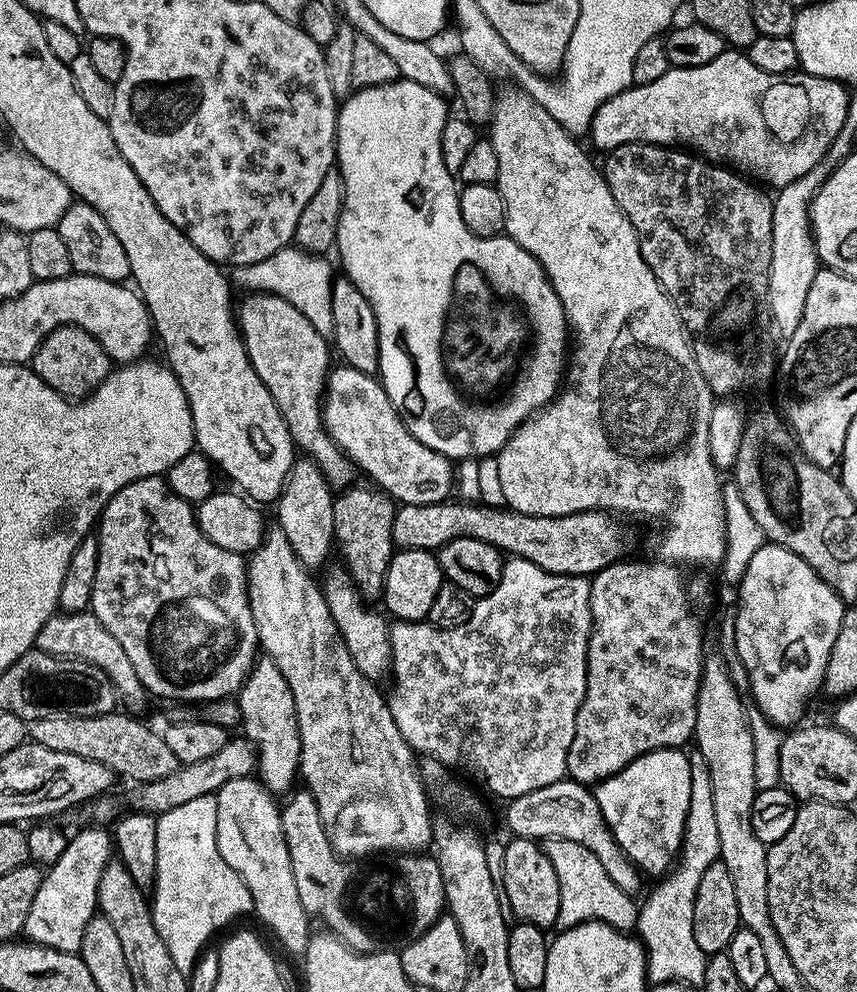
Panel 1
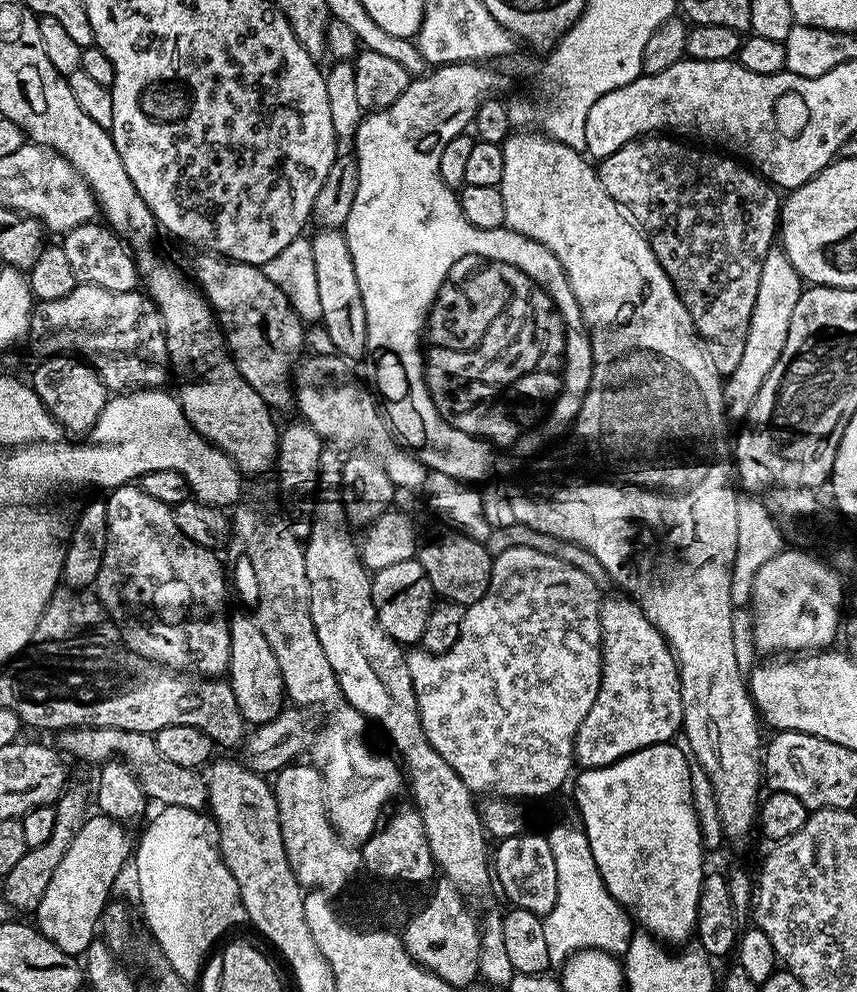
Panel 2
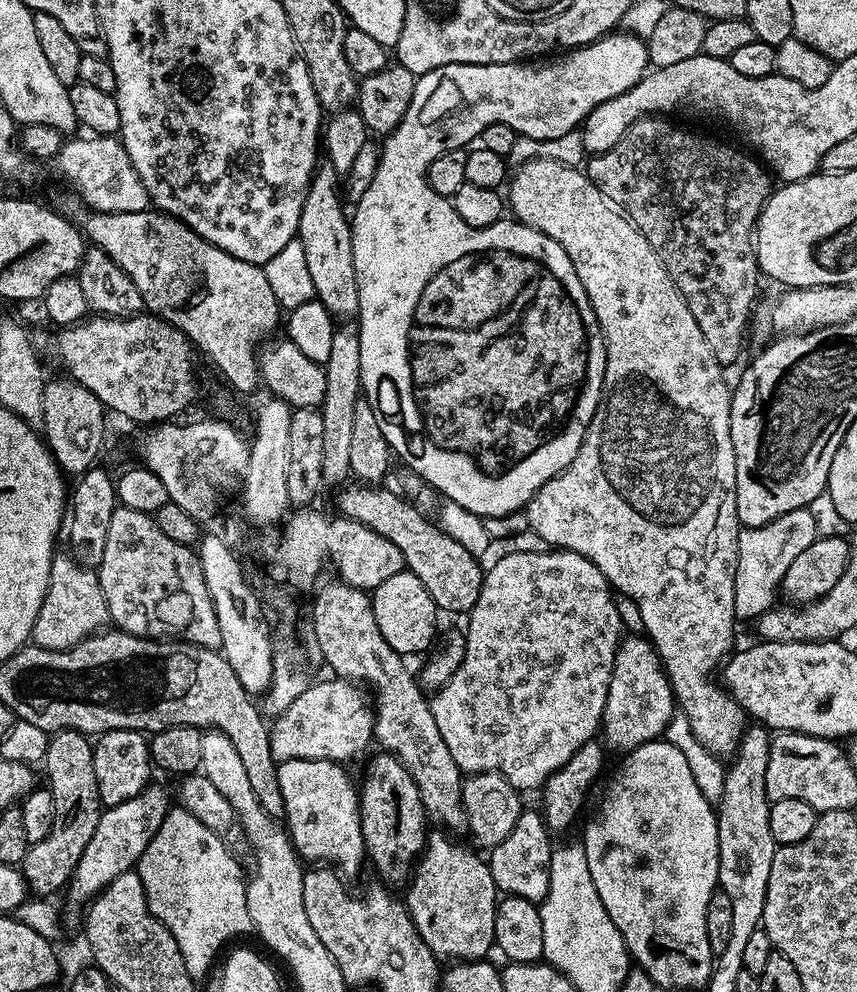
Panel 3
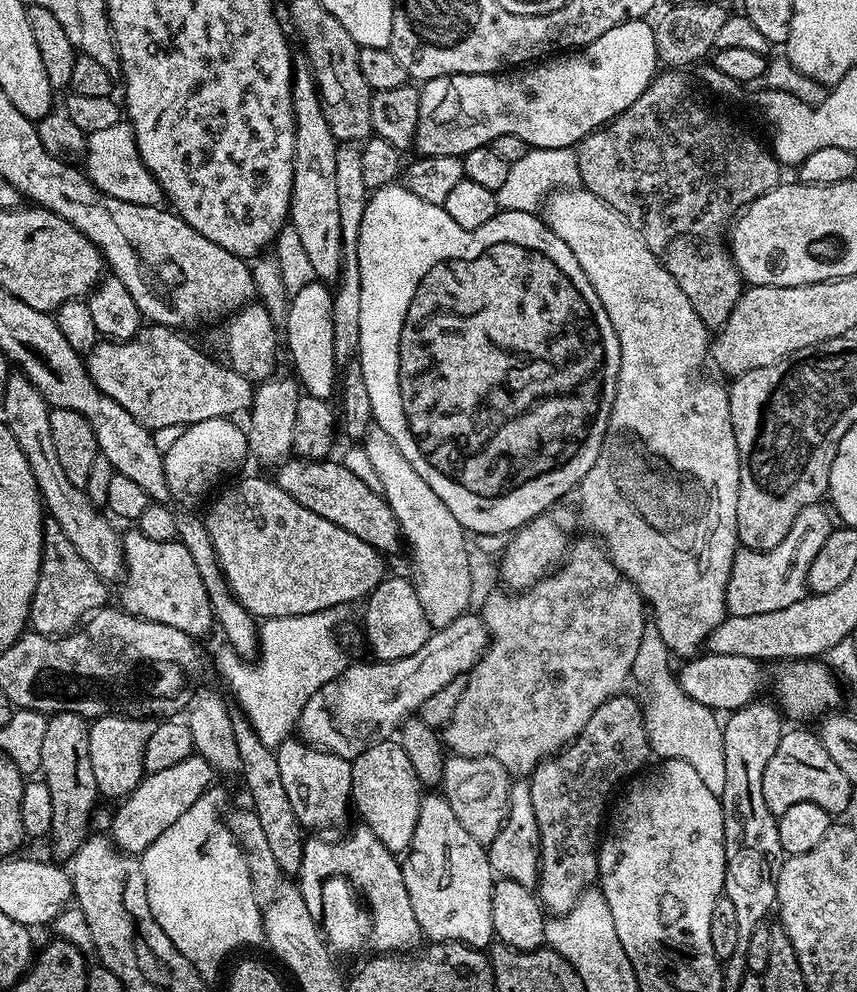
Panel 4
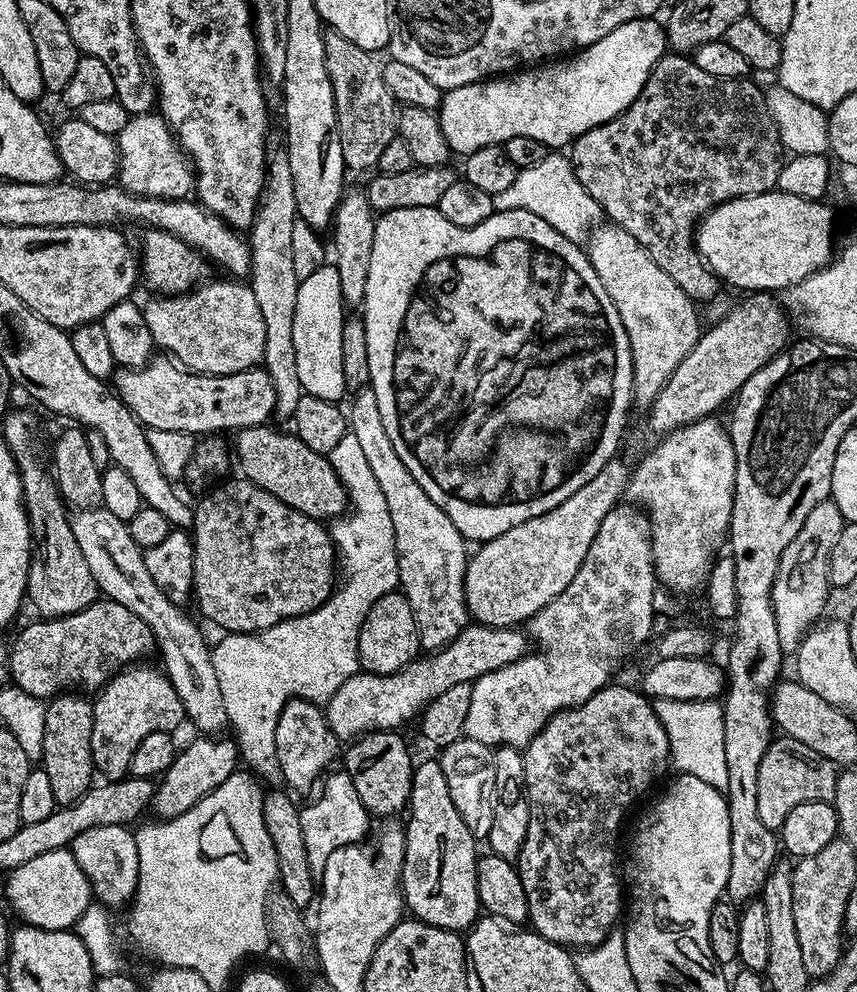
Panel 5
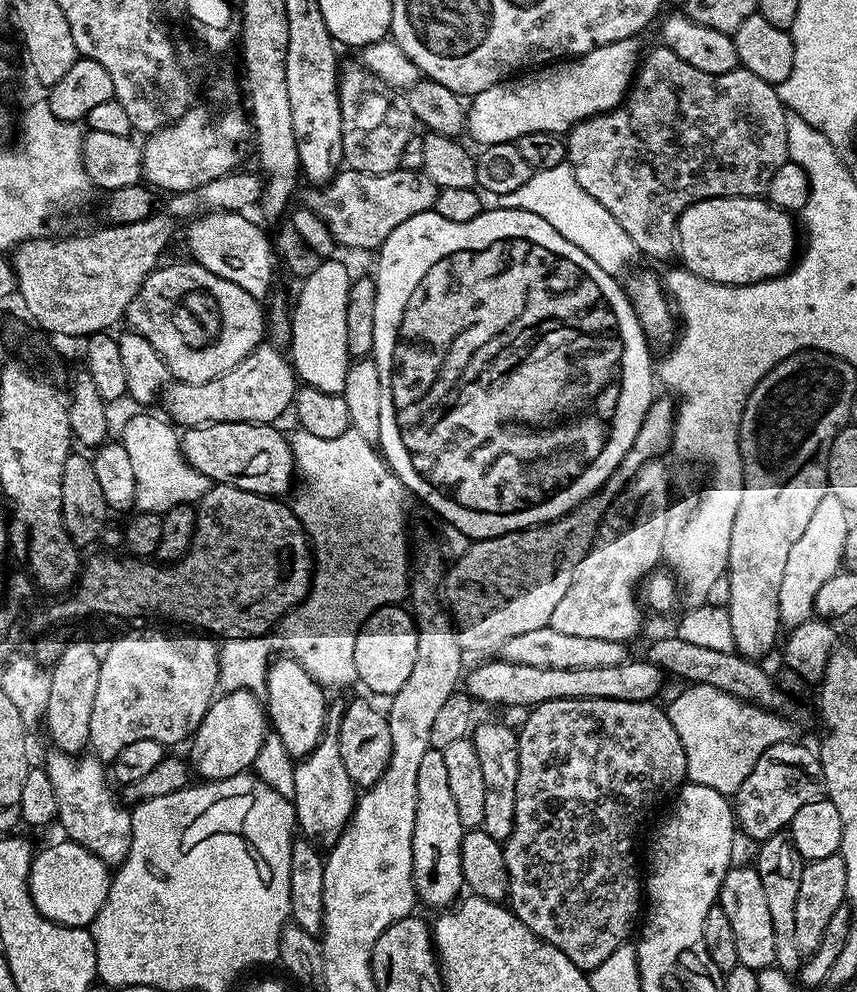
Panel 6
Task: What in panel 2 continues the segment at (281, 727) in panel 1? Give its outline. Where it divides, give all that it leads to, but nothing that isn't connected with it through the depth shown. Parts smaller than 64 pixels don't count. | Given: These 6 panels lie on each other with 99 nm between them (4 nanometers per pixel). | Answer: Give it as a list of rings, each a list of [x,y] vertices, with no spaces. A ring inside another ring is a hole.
[[[233,615],[230,627],[232,653],[226,676],[234,690],[234,698],[238,698],[238,710],[242,710],[244,719],[249,725],[265,724],[286,707],[286,693],[282,682],[282,670],[278,667],[278,658],[274,658],[274,650],[270,650],[266,634],[262,634],[262,630],[251,615]]]

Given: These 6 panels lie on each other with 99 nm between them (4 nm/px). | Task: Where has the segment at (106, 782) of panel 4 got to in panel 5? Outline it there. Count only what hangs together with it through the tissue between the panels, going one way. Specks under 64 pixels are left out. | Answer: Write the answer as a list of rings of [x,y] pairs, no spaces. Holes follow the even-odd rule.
[[[140,662],[116,673],[95,697],[92,706],[94,730],[90,730],[90,754],[92,766],[97,773],[101,772],[104,780],[122,780],[130,773],[130,758],[134,758],[134,750],[138,750],[138,742],[146,738],[146,734],[155,732],[177,731],[176,727],[185,723],[184,707],[169,682],[167,675],[159,667],[151,668],[148,662]]]

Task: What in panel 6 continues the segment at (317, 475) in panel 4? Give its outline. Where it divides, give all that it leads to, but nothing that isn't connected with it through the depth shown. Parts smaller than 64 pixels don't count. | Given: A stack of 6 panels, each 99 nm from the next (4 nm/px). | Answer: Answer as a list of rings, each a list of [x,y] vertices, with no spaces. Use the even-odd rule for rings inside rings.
[[[218,422],[217,424],[199,424],[197,428],[184,428],[180,437],[181,453],[194,472],[205,476],[212,484],[233,484],[238,486],[238,490],[250,490],[250,494],[280,498],[285,495],[283,492],[288,487],[289,489],[293,487],[296,463],[292,461],[289,437],[283,436],[276,427],[275,423]]]

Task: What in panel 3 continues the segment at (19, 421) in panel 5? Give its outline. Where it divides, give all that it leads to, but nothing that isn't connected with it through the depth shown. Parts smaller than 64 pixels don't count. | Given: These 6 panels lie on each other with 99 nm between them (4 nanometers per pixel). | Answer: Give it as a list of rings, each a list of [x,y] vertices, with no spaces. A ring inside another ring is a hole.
[[[71,554],[60,555],[53,555],[50,562],[50,582],[38,618],[34,618],[30,640],[35,647],[64,652],[99,633],[109,623],[110,617],[99,571],[82,566]]]

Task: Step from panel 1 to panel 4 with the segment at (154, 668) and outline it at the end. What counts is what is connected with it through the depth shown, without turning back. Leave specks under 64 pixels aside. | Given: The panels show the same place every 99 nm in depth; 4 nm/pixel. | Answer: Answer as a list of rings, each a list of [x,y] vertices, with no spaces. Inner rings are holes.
[[[135,530],[125,531],[122,539],[128,584],[119,585],[119,607],[144,620],[174,626],[174,630],[182,630],[193,638],[201,638],[214,628],[212,607],[206,586],[202,586],[202,574],[198,574],[198,566],[194,566],[194,558],[190,558],[190,550],[186,550],[184,544],[177,539],[154,542]]]

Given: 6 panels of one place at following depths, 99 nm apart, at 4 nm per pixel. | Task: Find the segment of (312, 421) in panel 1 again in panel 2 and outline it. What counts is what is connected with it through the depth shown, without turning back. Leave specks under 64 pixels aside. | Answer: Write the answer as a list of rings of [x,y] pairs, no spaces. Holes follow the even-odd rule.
[[[215,254],[197,256],[200,257],[192,264],[193,273],[191,272],[191,275],[216,314],[216,322],[224,334],[228,351],[232,353],[232,360],[236,363],[238,374],[266,401],[269,408],[273,410],[291,409],[294,404],[294,369],[306,348],[305,321],[301,320],[300,315],[292,309],[286,294],[282,294],[282,290],[278,290],[278,286],[274,286],[274,282],[266,278],[263,267],[243,264]]]

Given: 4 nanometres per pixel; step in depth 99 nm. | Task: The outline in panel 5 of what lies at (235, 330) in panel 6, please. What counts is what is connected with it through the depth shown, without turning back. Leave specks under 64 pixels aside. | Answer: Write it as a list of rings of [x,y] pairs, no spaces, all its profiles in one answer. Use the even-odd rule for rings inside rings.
[[[223,279],[205,282],[179,296],[160,294],[152,298],[156,300],[143,305],[153,345],[157,349],[165,348],[169,357],[175,358],[190,372],[233,376],[257,367],[264,359],[266,326],[251,287],[244,282]]]

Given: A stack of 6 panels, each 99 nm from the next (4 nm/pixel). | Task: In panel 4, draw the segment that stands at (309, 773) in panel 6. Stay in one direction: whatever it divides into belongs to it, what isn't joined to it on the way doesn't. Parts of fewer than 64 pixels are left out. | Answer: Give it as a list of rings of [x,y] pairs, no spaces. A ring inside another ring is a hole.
[[[363,822],[357,823],[341,840],[323,840],[323,835],[312,834],[305,839],[302,852],[302,866],[298,877],[298,887],[306,910],[314,917],[322,917],[322,886],[331,876],[342,876],[349,880],[362,897],[363,903],[372,913],[371,943],[376,943],[375,951],[380,954],[407,954],[419,949],[422,933],[418,918],[410,903],[410,893],[406,890],[404,869],[397,853],[386,850]]]

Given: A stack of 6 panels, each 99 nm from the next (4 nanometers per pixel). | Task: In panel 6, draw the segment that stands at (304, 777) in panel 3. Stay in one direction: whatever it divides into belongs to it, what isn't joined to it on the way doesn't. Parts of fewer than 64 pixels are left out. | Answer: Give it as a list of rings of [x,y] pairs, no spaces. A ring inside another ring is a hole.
[[[280,654],[269,663],[263,673],[263,701],[266,703],[268,722],[271,731],[286,746],[289,756],[303,758],[318,746],[324,733],[324,721],[328,718],[330,701],[327,700],[325,689],[306,674],[306,670],[293,656]]]

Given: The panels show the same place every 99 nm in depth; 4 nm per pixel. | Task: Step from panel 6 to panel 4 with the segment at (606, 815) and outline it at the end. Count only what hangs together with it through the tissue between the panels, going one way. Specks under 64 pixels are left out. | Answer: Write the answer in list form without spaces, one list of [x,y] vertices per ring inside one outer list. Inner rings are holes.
[[[621,694],[602,702],[602,706],[594,710],[594,718],[590,718],[590,722],[580,735],[561,752],[541,762],[530,774],[530,798],[534,801],[534,815],[538,818],[540,835],[538,895],[545,913],[552,916],[561,916],[569,912],[581,894],[597,883],[602,825],[613,799],[612,791],[631,781],[649,763],[647,760],[650,749],[648,735],[644,729],[644,710],[637,697],[635,700],[628,695]]]

